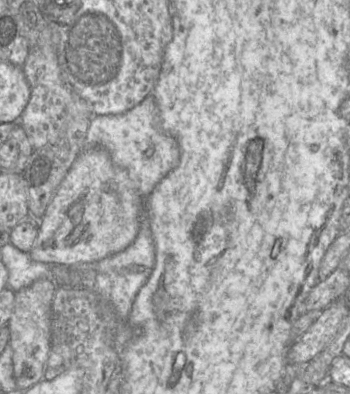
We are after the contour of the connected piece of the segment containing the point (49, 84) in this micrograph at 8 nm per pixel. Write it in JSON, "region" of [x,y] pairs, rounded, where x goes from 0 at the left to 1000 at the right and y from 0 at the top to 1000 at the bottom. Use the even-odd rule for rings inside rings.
{"region":[[[134,53],[106,117],[83,122],[63,180],[86,221],[86,246],[51,312],[97,381],[160,363],[214,297],[263,302],[266,279],[254,261],[183,213]]]}

